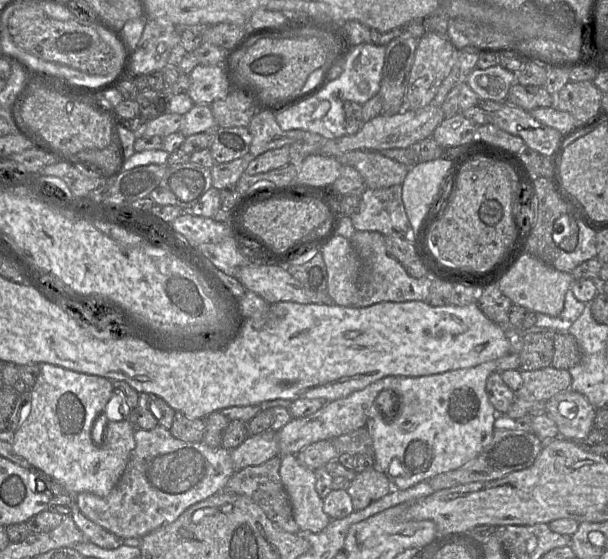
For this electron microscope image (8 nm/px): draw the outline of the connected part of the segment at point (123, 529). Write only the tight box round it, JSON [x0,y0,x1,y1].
[74,425,235,542]

